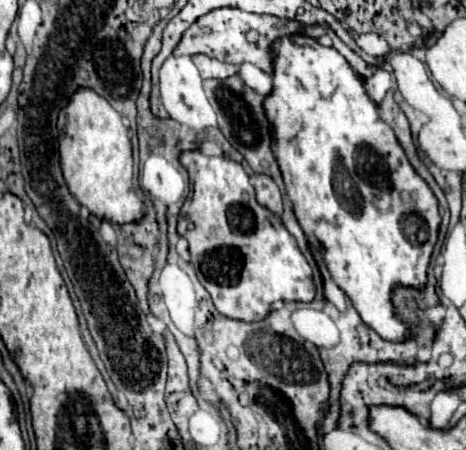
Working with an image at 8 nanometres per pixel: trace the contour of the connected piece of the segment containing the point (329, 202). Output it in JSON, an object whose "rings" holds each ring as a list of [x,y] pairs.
{"rings":[[[296,33],[276,39],[270,45],[270,51],[274,87],[264,97],[262,105],[268,121],[272,123],[272,153],[282,171],[286,193],[294,203],[294,215],[308,241],[316,239],[322,245],[322,255],[334,283],[350,297],[362,321],[388,341],[402,341],[410,327],[396,319],[390,303],[390,291],[394,283],[424,287],[440,227],[438,203],[426,203],[424,207],[424,203],[406,201],[404,179],[400,175],[404,151],[392,127],[380,119],[378,107],[366,95],[362,79],[354,73],[354,69],[350,69],[348,61],[336,49],[324,47],[316,39]]]}

